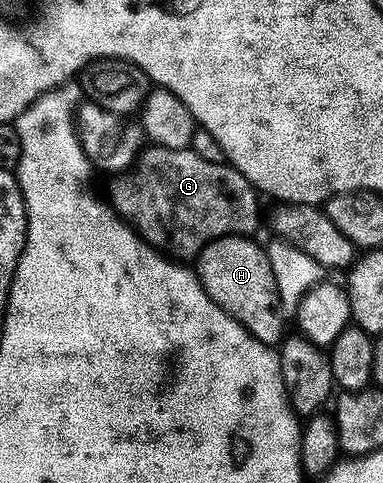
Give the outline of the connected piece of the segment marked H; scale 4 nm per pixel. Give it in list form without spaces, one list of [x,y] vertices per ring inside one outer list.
[[[219,237],[200,251],[197,264],[197,276],[203,284],[203,290],[228,313],[237,323],[241,323],[261,343],[278,346],[285,337],[283,331],[283,313],[277,279],[273,279],[273,267],[269,267],[266,248],[262,244],[246,237]]]

